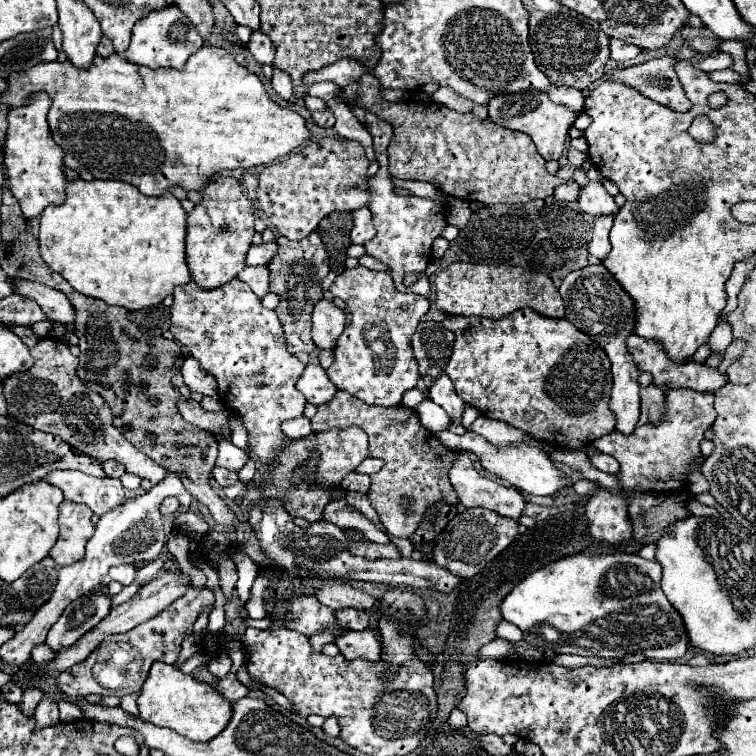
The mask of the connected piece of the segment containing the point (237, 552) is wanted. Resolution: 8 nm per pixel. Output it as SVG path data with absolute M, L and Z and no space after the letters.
M231 548L229 550L233 562L237 564L239 570L239 580L237 580L237 596L241 598L241 604L245 604L249 600L249 590L255 582L255 576L259 572L259 566L243 552L243 548Z

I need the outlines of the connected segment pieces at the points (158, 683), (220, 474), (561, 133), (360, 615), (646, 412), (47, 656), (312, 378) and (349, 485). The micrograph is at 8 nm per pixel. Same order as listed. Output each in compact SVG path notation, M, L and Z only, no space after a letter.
M153 662L149 676L141 688L137 706L143 720L155 726L171 728L193 742L213 740L219 732L223 732L233 714L231 702L225 700L217 690L211 690L209 684L197 680L191 674L183 674L179 668L163 662Z
M217 468L217 472L213 472L213 478L215 478L223 488L233 486L233 484L239 480L235 472L227 472L227 470L223 470L223 468Z
M517 92L517 94L495 96L489 102L489 118L495 124L501 124L503 128L529 134L533 138L539 154L545 160L559 160L561 154L563 154L563 150L565 150L567 132L573 126L573 122L575 122L577 116L569 108L553 104L545 92Z
M347 608L347 610L337 610L335 612L337 616L337 622L345 628L351 628L351 630L363 630L367 628L369 624L369 616L361 610L355 610L355 608Z
M649 384L641 388L641 424L649 424L655 420L661 420L665 412L665 392L661 388L655 388L655 384Z
M41 644L41 646L35 646L35 648L33 648L31 658L33 658L33 662L37 662L37 664L49 664L49 662L55 658L55 652L51 652L49 648L45 648L45 644Z
M307 364L297 382L297 390L307 398L307 402L319 406L335 396L337 386L329 380L327 372L319 364Z
M349 472L341 482L341 486L345 490L355 490L355 492L363 492L363 494L369 490L369 484L371 484L371 478L367 474L359 474L359 472Z

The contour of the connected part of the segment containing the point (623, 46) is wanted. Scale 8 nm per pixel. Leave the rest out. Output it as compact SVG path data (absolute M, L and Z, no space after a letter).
M611 38L611 58L613 58L613 60L617 60L617 62L625 62L625 60L635 58L639 52L641 52L641 48L631 46L631 44L623 42L623 40Z

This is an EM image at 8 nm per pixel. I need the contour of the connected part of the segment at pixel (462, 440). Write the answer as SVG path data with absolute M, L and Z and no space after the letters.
M467 430L463 435L442 431L437 435L437 438L449 450L469 450L469 452L477 454L479 460L481 460L481 464L483 464L483 468L487 468L493 474L505 478L509 484L517 486L519 490L523 490L527 494L551 496L551 494L557 494L561 490L565 490L571 484L571 478L565 476L565 472L557 470L555 462L547 456L547 452L543 452L539 448L531 448L531 446L525 446L525 444L511 446L511 448L505 448L505 450L491 448L491 444L487 444L487 440L481 440L481 436L475 434L475 432L471 432L471 430Z

